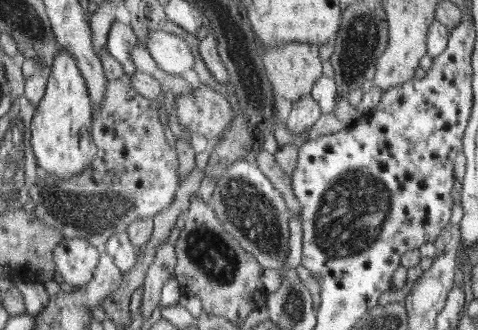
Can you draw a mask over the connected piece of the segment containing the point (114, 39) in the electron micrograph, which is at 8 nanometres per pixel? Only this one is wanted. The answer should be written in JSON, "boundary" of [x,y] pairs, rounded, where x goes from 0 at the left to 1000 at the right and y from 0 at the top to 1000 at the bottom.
{"boundary":[[[245,61],[236,64],[220,142],[228,164],[255,194],[266,230],[262,242],[270,242],[272,230],[287,215],[272,176],[272,152],[280,148],[282,136],[287,136],[287,112],[272,76]]]}

